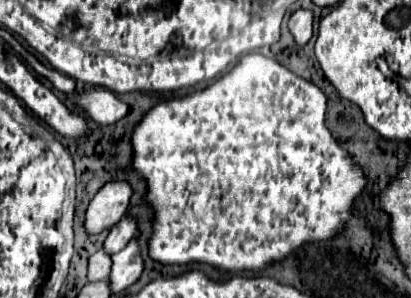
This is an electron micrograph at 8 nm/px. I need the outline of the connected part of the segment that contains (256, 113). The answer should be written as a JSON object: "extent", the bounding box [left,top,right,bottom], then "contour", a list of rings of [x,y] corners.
{"extent":[133,52,365,272],"contour":[[[255,52],[255,54],[243,56],[241,62],[229,74],[219,78],[209,88],[195,91],[191,93],[191,96],[161,100],[153,110],[149,110],[147,116],[143,118],[143,122],[133,132],[133,150],[135,150],[133,168],[139,170],[139,174],[147,180],[147,184],[149,184],[147,202],[153,204],[153,208],[155,208],[155,220],[157,220],[155,234],[149,242],[151,258],[161,264],[205,262],[205,264],[213,264],[213,266],[217,266],[221,270],[229,270],[229,272],[259,270],[269,262],[285,258],[295,248],[299,248],[303,242],[317,242],[317,240],[331,238],[331,234],[343,232],[345,222],[349,220],[349,208],[351,208],[355,196],[363,190],[365,178],[361,176],[361,170],[355,168],[355,164],[351,164],[347,154],[337,146],[335,138],[327,130],[325,104],[327,104],[327,98],[315,84],[295,76],[291,70],[287,70],[273,58],[267,58],[267,56]]]}

